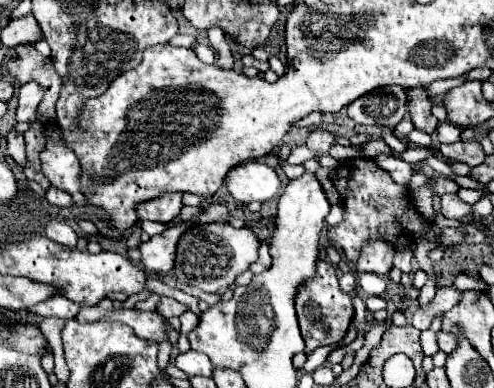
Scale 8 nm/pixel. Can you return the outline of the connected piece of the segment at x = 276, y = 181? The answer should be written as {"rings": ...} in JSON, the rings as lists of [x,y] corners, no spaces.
{"rings":[[[245,162],[233,168],[227,178],[229,194],[243,202],[269,202],[281,194],[283,180],[275,168],[263,162]]]}

